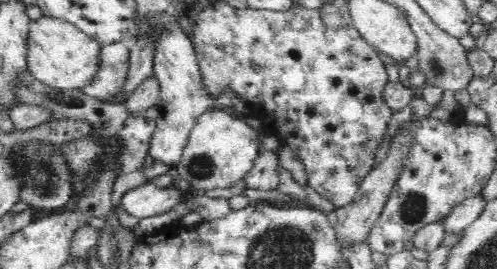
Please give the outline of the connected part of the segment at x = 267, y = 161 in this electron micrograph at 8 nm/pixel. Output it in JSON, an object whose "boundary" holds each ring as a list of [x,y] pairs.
{"boundary":[[[261,148],[260,156],[243,177],[245,187],[261,189],[261,191],[278,191],[280,183],[279,174],[276,170],[277,165],[276,152],[268,152]]]}

